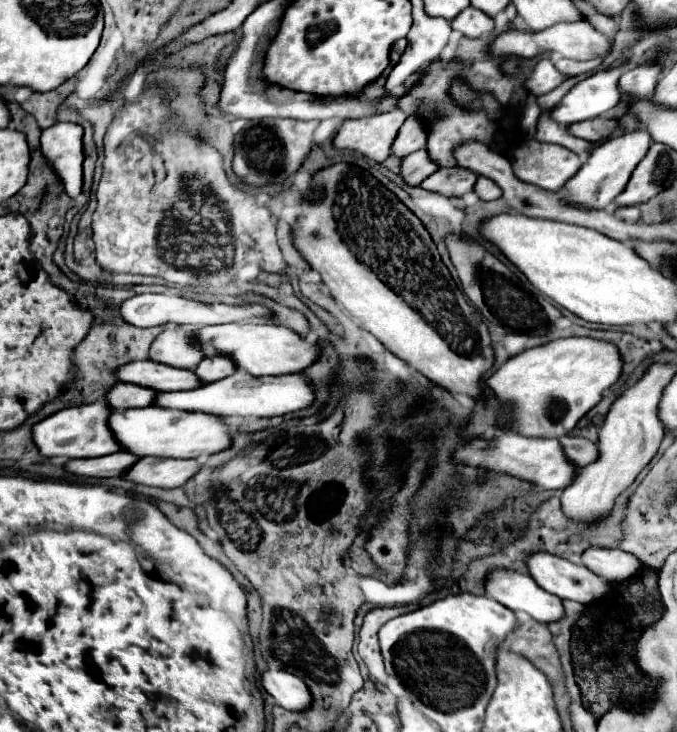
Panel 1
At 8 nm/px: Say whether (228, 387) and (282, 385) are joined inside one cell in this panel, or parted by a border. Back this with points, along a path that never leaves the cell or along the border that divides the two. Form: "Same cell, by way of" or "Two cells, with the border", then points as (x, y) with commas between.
Same cell, by way of (269, 394)

